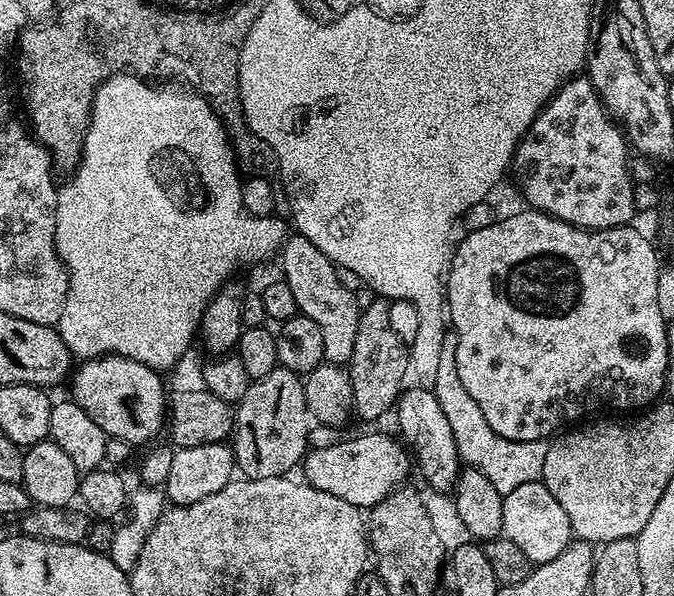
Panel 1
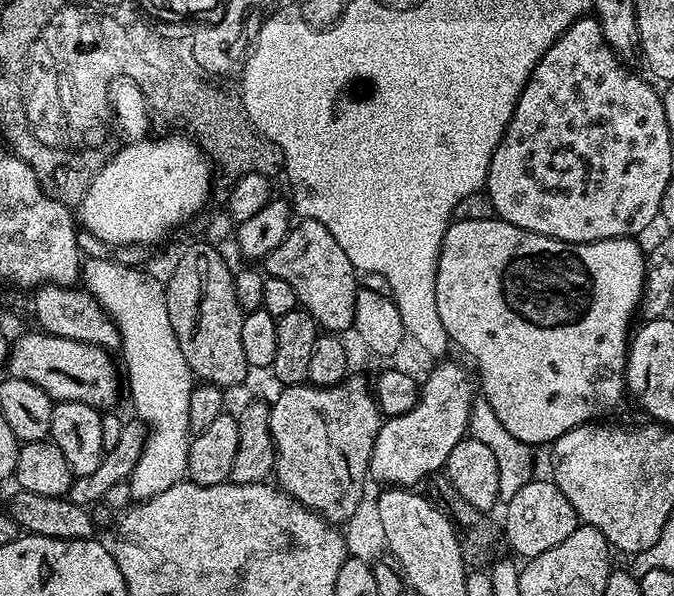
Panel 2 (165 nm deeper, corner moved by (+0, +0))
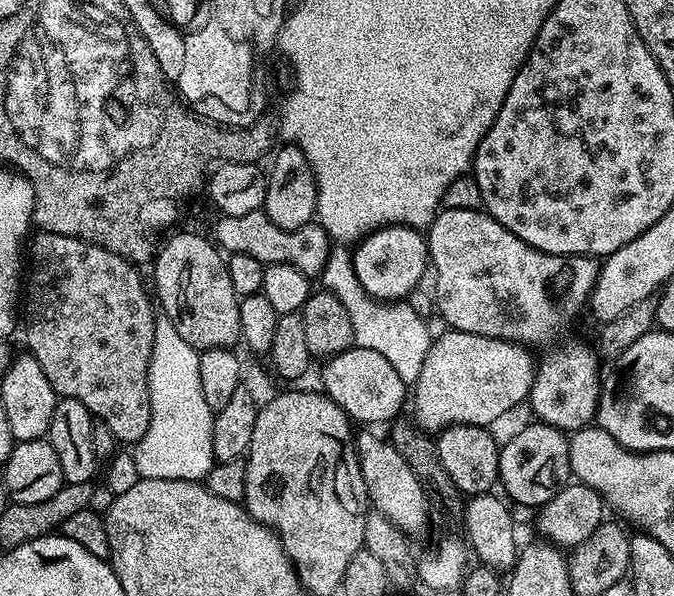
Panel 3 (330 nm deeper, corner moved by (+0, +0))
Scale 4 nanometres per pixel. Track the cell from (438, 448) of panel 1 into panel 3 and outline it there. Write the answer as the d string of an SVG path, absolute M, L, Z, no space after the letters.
M353 346L336 356L327 357L325 364L328 365L320 372L320 380L324 383L322 391L327 399L335 402L344 411L349 421L357 425L360 423L360 426L387 425L395 421L399 417L396 415L406 408L406 401L410 396L409 385L377 351Z

